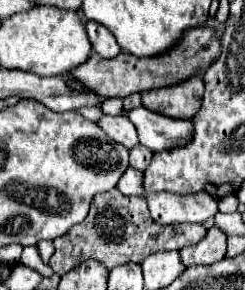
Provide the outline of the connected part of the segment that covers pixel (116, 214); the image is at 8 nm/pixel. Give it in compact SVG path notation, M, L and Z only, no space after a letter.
M117 188L97 194L91 204L89 216L83 224L73 226L67 234L53 240L55 254L49 260L49 266L59 274L67 274L67 270L77 268L85 260L97 260L107 270L115 266L123 266L127 262L141 264L149 254L165 252L165 250L181 250L199 242L207 230L201 224L175 224L175 226L161 226L153 222L147 200L143 196L125 196Z

